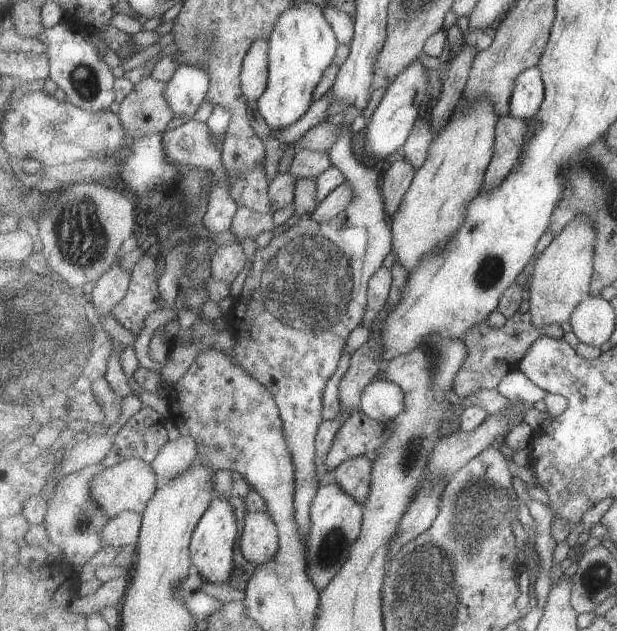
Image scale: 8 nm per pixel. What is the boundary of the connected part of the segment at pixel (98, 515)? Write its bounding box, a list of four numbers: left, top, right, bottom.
[43,462,110,565]

